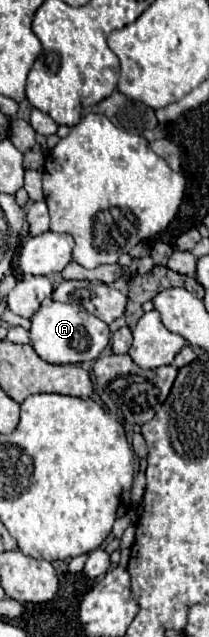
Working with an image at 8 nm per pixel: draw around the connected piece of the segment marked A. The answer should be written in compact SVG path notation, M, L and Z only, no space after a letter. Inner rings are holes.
M56 300L42 302L40 310L30 318L30 346L34 352L50 364L66 366L66 364L80 364L96 360L102 350L108 346L110 330L108 326L88 310L82 310L82 306L64 304Z

